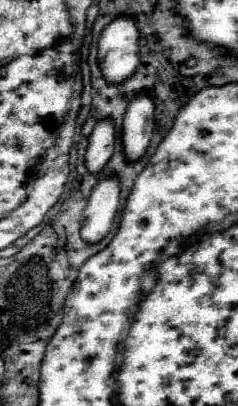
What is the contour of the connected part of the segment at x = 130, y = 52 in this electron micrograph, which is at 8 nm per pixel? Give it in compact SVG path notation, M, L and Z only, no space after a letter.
M116 17L116 21L102 31L98 41L98 65L102 77L112 85L124 83L132 77L140 65L134 21L128 21L128 17Z

